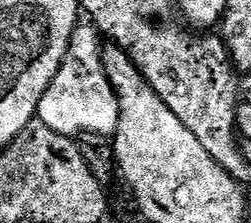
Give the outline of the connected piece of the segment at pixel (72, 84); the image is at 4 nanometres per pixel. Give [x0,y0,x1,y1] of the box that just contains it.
[37,23,118,138]

